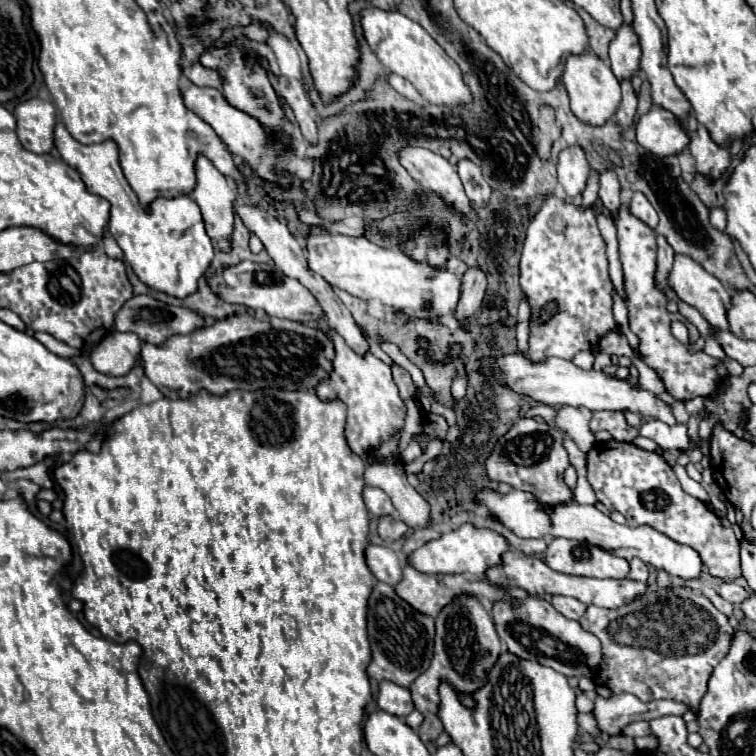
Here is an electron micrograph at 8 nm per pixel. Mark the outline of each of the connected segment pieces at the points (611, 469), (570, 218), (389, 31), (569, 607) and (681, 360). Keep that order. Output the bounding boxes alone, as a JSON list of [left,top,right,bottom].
[[587,440,741,580],[519,196,617,362],[359,8,471,104],[551,596,587,620],[615,204,727,400]]

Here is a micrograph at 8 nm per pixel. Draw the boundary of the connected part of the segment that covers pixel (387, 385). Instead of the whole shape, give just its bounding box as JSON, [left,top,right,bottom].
[315,330,405,456]

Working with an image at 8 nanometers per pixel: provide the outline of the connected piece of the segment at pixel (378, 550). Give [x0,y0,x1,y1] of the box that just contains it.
[365,542,401,586]

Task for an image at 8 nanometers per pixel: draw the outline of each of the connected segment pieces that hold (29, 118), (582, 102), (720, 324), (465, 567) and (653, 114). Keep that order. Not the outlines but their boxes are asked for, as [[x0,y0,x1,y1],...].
[[13,98,57,154],[561,52,621,126],[671,256,731,330],[407,524,509,576],[635,106,689,156]]

